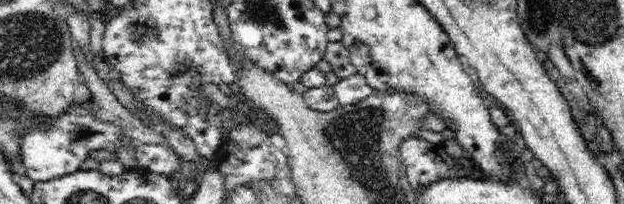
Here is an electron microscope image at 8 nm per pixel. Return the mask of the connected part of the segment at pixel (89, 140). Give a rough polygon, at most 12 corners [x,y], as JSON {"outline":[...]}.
{"outline":[[70,105],[24,134],[27,176],[49,181],[76,172],[92,150],[129,137]]}

